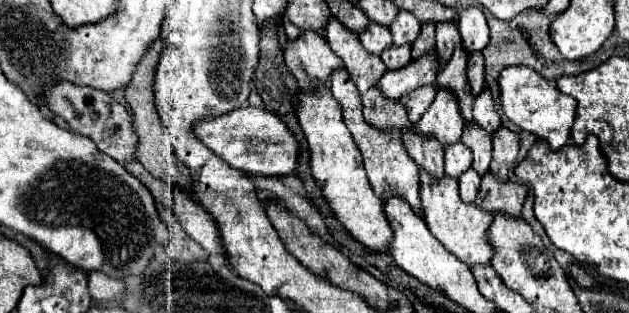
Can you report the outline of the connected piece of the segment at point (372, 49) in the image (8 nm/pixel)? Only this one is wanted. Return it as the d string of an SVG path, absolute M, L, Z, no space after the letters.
M371 23L371 27L369 27L363 35L359 35L359 39L361 39L363 47L365 47L371 55L381 55L387 47L393 45L389 29L387 29L387 27L379 27L377 23Z

